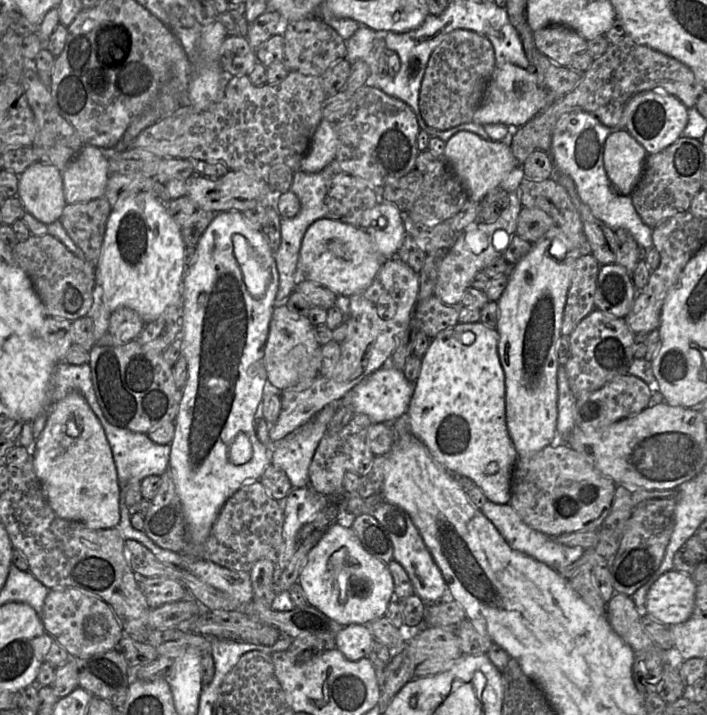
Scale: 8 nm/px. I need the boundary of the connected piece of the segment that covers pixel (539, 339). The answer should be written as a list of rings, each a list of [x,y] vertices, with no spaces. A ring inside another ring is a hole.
[[[552,227],[536,243],[530,252],[516,264],[509,277],[507,287],[497,304],[499,317],[496,330],[499,334],[498,354],[505,376],[506,423],[510,438],[518,457],[529,457],[557,441],[558,387],[557,373],[559,362],[557,344],[562,336],[561,327],[567,293],[573,276],[575,260],[579,257],[566,256],[572,243],[558,227]],[[557,237],[565,244],[565,253],[550,253],[552,240]]]

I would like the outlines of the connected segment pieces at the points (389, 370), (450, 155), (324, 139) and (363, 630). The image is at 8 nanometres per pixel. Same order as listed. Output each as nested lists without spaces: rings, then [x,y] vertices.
[[[383,366],[362,380],[357,386],[349,391],[342,399],[341,405],[350,407],[354,413],[367,415],[372,423],[393,423],[400,417],[406,417],[411,398],[414,393],[414,383],[408,381],[402,370],[392,366]]]
[[[460,131],[446,142],[443,158],[458,177],[468,199],[476,202],[480,202],[489,191],[499,187],[509,173],[518,166],[509,144],[483,140],[469,131]]]
[[[322,119],[315,130],[309,148],[300,161],[300,171],[316,173],[335,160],[338,139],[334,124]]]
[[[361,624],[343,626],[335,638],[336,649],[350,661],[366,658],[373,641],[369,625]]]

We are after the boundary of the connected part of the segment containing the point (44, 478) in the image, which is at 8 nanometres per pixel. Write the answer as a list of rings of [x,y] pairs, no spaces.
[[[69,393],[51,408],[32,458],[48,504],[58,517],[82,523],[91,529],[117,527],[120,487],[112,450],[101,423],[80,393]]]

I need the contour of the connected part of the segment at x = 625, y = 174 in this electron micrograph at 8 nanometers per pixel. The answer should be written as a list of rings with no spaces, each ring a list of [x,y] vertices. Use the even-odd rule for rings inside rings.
[[[625,129],[614,130],[606,139],[604,167],[615,189],[630,196],[636,188],[648,153]]]

